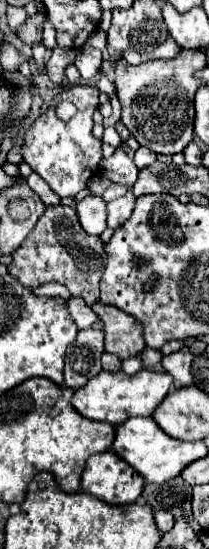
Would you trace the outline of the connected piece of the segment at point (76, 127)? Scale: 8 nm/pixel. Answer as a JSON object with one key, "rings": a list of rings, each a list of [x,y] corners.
{"rings":[[[73,86],[67,92],[63,92],[57,100],[69,100],[77,106],[77,116],[73,116],[69,122],[63,122],[55,114],[55,102],[47,108],[45,114],[41,114],[35,124],[25,134],[25,148],[23,148],[23,160],[51,186],[53,192],[59,196],[75,196],[79,190],[85,188],[87,180],[99,172],[99,160],[101,154],[101,142],[93,138],[91,126],[93,126],[93,112],[99,106],[99,90],[95,86]]]}

